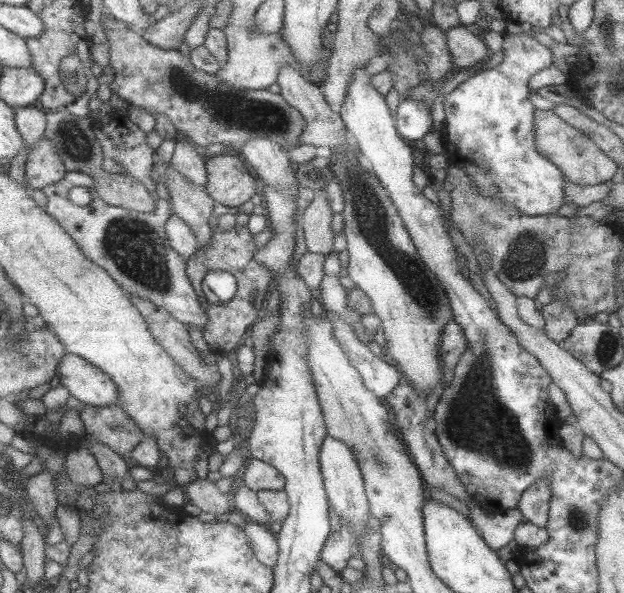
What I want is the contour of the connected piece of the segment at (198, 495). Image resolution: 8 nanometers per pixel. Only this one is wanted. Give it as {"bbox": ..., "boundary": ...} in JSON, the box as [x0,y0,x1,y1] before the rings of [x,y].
{"bbox":[183,479,230,521],"boundary":[[[198,479],[183,488],[185,497],[202,512],[212,513],[217,520],[224,521],[230,511],[228,493],[220,492],[215,482],[208,479]]]}

